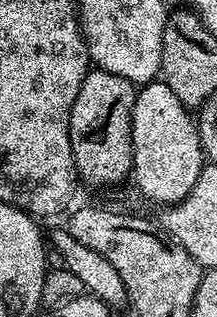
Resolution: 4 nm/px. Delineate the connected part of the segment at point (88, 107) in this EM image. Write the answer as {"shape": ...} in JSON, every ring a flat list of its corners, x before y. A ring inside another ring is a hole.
{"shape":[[91,69,85,74,83,85,79,85,79,97,75,97,75,105,71,105,71,121,69,136,71,137,71,153,77,166,77,178,89,187,113,187,116,183,128,180,133,174,133,110,137,100,138,88,123,77,115,77,115,73,107,73,100,69]]}

